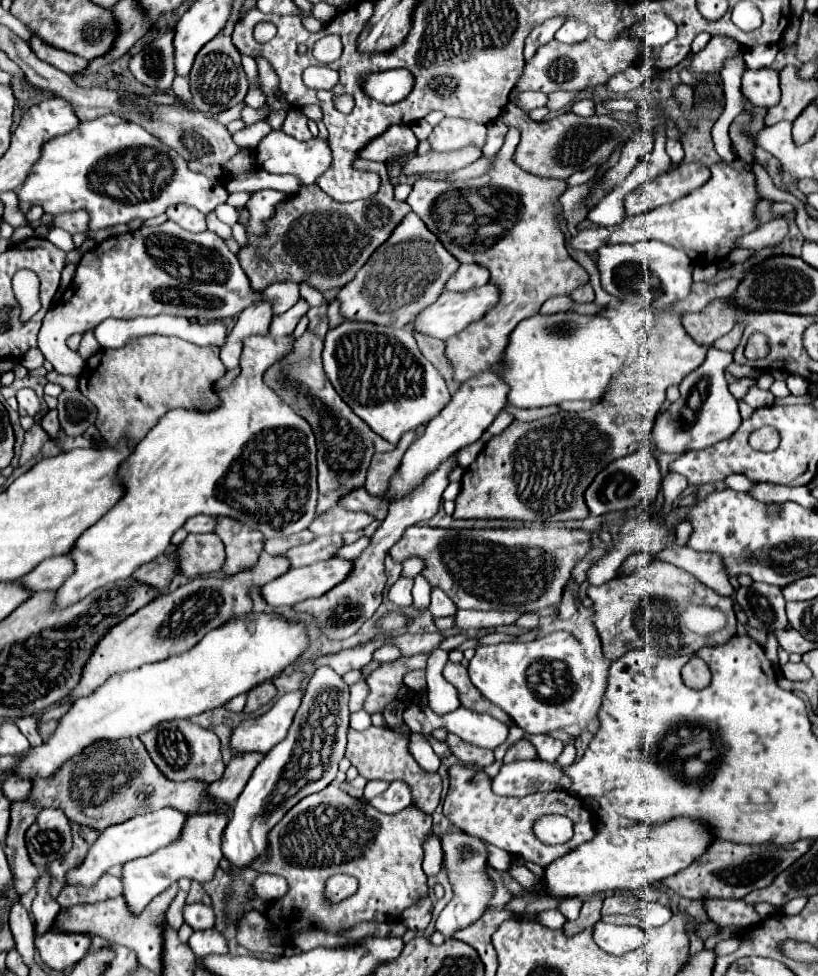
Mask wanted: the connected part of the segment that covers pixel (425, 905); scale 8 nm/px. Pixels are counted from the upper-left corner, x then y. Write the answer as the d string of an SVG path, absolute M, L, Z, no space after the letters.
M425 895L413 907L407 907L399 919L401 923L405 923L407 929L425 931L427 925L431 923L431 913L433 913L433 901L429 899L429 895Z

